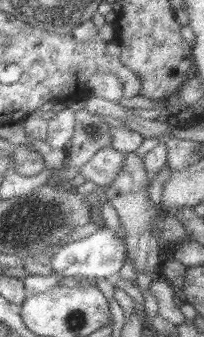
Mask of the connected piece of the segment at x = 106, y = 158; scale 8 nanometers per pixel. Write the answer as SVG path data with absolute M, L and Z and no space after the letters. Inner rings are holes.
M113 146L100 149L88 164L79 170L88 181L96 182L101 187L108 187L124 170L126 154Z

